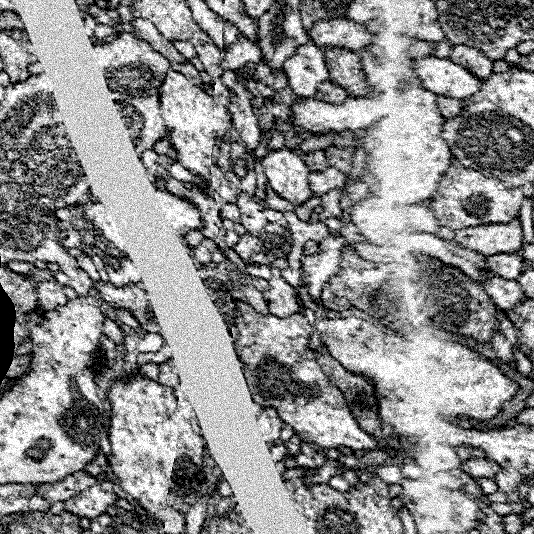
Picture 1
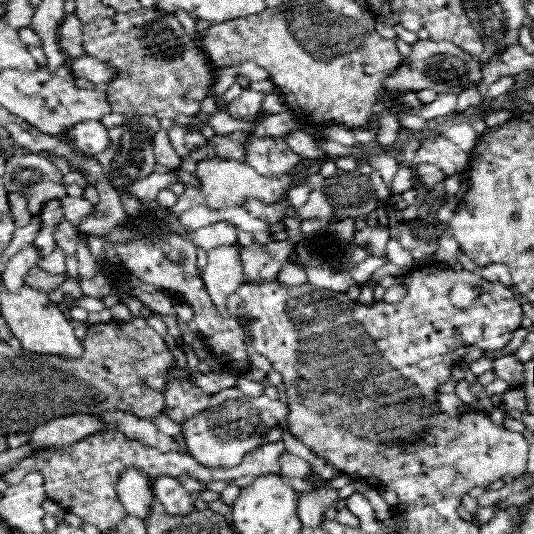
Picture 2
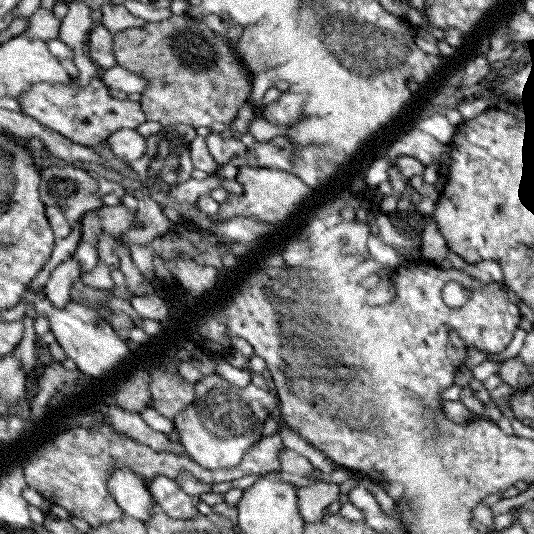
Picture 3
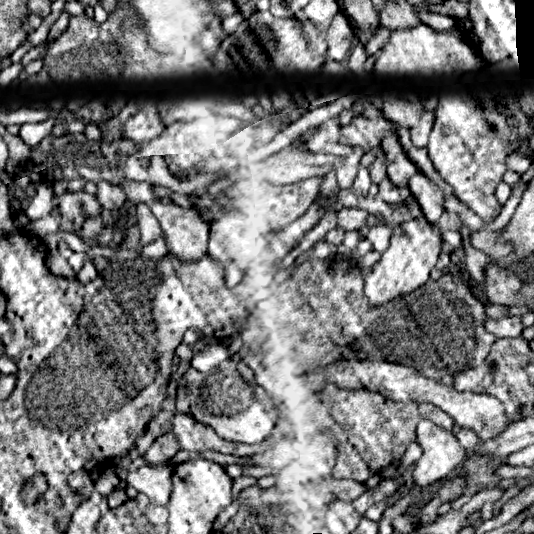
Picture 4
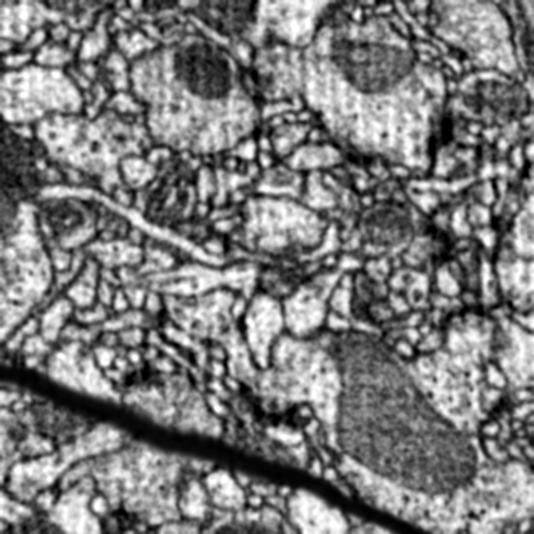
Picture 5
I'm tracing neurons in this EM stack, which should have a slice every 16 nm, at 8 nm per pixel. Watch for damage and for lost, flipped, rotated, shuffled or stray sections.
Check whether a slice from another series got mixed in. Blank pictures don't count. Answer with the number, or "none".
1

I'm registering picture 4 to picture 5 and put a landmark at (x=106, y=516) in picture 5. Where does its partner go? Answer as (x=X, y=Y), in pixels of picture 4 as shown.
(x=407, y=463)

